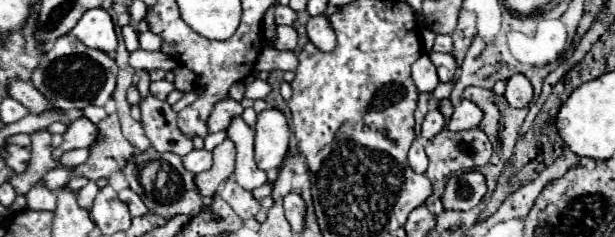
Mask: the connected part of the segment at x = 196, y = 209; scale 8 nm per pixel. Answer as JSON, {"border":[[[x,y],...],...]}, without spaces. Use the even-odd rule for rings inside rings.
{"border":[[[154,149],[136,153],[134,159],[128,161],[128,165],[124,167],[124,177],[130,185],[130,189],[142,197],[146,207],[164,219],[172,219],[176,215],[192,217],[192,215],[198,215],[200,211],[208,209],[208,205],[204,205],[204,201],[202,201],[202,195],[198,193],[194,175],[188,169],[184,169],[180,155],[158,153]]]}

